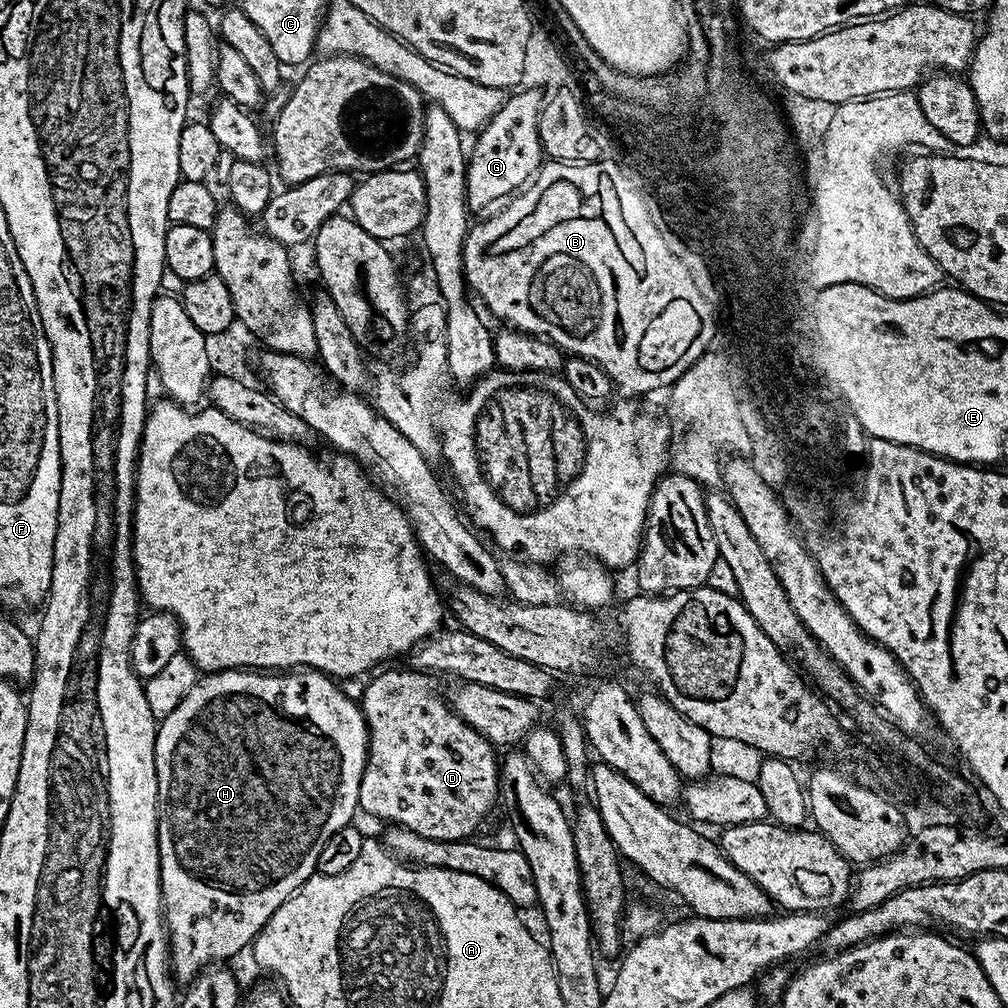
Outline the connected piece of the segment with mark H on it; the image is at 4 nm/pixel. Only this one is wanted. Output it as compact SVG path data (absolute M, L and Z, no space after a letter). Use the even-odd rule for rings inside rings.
M314 668L303 670L284 670L279 674L265 674L260 670L225 670L223 672L210 672L199 677L197 683L178 702L177 706L168 716L159 721L156 729L156 745L154 746L154 762L156 763L156 849L160 855L160 898L162 901L162 915L168 934L170 949L170 971L177 981L191 982L198 973L209 967L213 962L224 962L227 956L235 954L239 948L247 949L255 940L264 924L282 906L282 902L296 893L314 875L320 859L320 846L330 833L353 823L352 815L357 815L360 802L360 779L364 773L364 763L368 760L368 724L364 721L364 713L355 699L351 700L342 689L336 688L337 681L324 672L317 672Z

